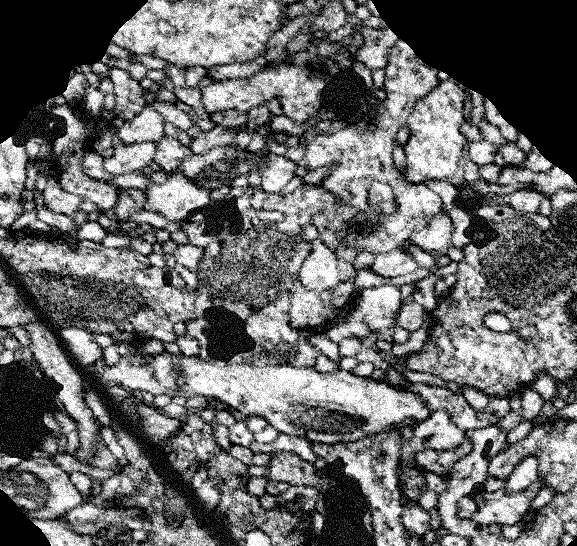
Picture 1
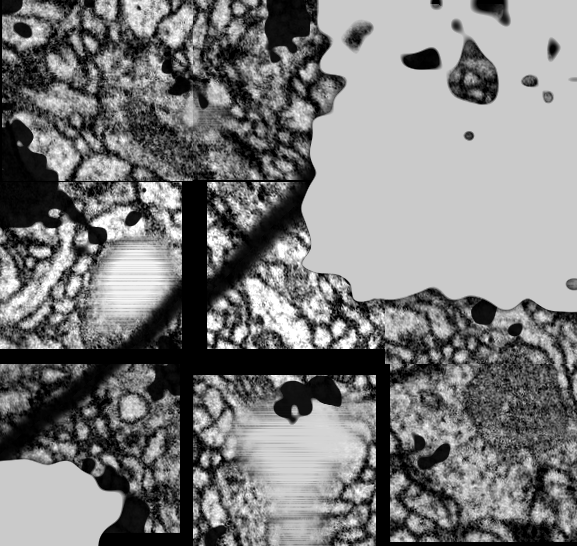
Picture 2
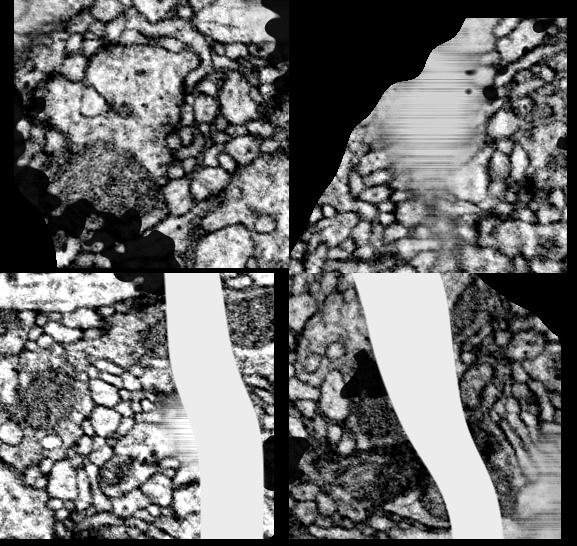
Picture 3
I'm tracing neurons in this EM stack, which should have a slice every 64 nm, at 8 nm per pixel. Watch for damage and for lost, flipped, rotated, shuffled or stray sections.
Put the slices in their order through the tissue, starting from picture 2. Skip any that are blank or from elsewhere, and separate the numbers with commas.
2, 1, 3

